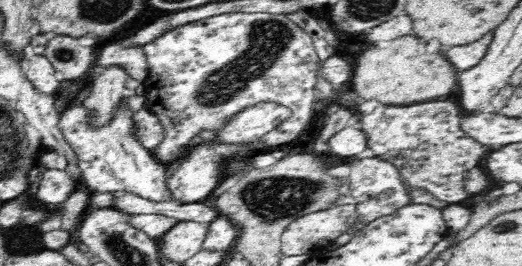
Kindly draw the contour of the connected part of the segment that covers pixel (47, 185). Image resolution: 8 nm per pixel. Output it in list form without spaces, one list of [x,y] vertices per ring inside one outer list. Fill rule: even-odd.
[[[62,169],[43,171],[42,180],[36,190],[38,198],[45,207],[60,207],[76,188],[75,181]]]

